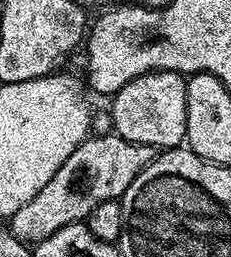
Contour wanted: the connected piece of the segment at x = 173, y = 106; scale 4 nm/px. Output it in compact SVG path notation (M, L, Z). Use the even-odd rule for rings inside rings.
M156 69L153 73L144 73L112 94L113 125L112 132L117 136L127 139L131 143L143 143L153 146L154 150L164 151L180 146L185 141L187 131L187 91L185 90L186 78L180 73Z

